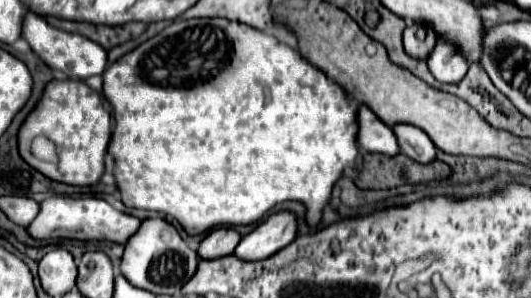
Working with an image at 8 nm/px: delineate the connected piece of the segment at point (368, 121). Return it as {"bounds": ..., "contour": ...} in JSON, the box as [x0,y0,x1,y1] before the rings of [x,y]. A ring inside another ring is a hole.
{"bounds":[357,104,399,156],"contour":[[[365,104],[357,106],[357,126],[357,144],[363,150],[389,156],[395,156],[399,152],[393,130],[385,122],[381,122]]]}

